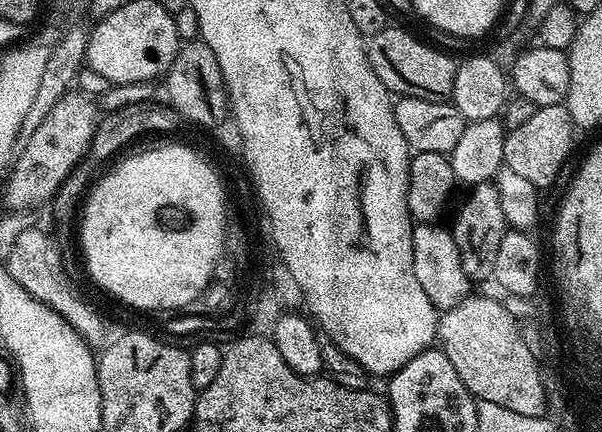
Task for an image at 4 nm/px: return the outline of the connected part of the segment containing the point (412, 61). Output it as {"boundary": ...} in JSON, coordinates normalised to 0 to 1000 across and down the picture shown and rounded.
{"boundary":[[[656,63],[636,67],[628,72],[628,81],[610,88],[608,111],[615,137],[615,155],[621,155],[621,174],[628,174],[628,183],[635,183],[635,192],[645,204],[646,215],[666,225],[698,225],[704,234],[749,227],[759,144],[756,139],[749,141],[736,111],[723,113],[721,106],[696,95],[688,79],[676,76],[671,67],[656,67]]]}

